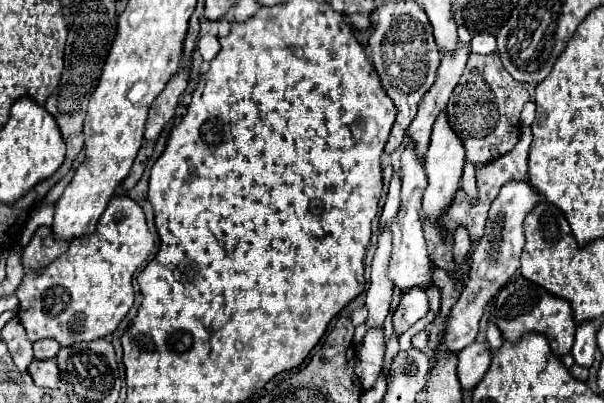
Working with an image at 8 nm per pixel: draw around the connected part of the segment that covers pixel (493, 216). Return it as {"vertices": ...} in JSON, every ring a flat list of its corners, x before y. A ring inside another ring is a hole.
{"vertices":[[512,180,512,182,502,186,500,194,492,202,484,234,474,244,470,278,468,278,468,282,460,294,460,300,452,308,448,322,446,322,444,340,448,344,448,350,460,352,464,346,474,342,474,338,478,334,478,322,482,318,484,306,488,304,488,300,494,294,498,294,498,290,506,284,506,280,520,268,518,258,520,258,520,252,524,246,522,222,524,222,526,214,536,206,538,200,540,200,540,194,536,192,534,186,530,186,528,180]]}

